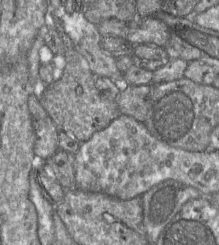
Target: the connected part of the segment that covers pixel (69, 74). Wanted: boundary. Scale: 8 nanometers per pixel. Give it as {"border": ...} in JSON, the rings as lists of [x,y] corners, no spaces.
{"border":[[[57,27],[64,45],[66,65],[62,77],[44,87],[39,101],[51,117],[59,131],[66,132],[78,142],[88,141],[95,132],[106,128],[121,114],[116,102],[104,97],[96,87],[95,75],[90,71],[85,59],[78,51],[78,45]]]}

